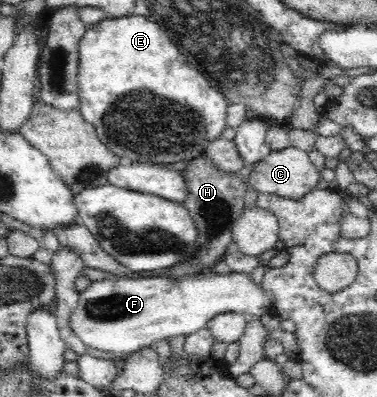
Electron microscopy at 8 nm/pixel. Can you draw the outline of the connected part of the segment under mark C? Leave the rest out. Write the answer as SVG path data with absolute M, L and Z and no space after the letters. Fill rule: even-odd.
M289 146L278 151L271 151L255 165L248 177L248 188L255 190L259 195L274 195L281 199L301 200L307 192L315 188L320 179L320 172L311 163L307 152Z

